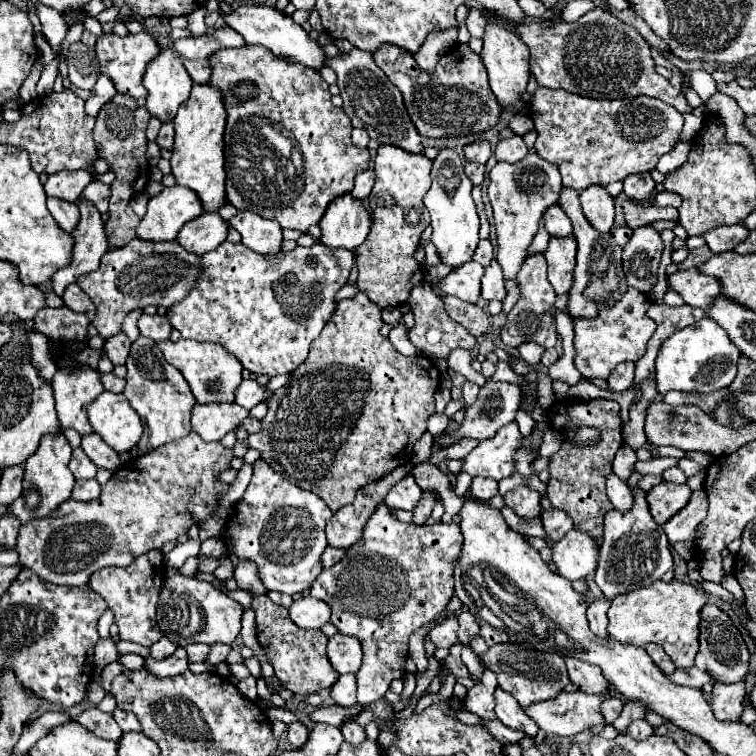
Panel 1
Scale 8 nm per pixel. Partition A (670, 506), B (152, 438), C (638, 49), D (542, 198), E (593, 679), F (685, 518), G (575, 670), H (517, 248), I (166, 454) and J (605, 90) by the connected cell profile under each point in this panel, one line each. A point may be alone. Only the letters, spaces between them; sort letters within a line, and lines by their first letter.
A
B
C J
D H
E G
F
I

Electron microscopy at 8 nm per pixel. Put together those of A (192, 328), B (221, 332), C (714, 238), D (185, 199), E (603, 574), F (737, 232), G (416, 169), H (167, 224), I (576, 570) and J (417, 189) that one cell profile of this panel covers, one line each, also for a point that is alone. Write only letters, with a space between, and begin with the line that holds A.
A B
C F
D H
E
G J
I

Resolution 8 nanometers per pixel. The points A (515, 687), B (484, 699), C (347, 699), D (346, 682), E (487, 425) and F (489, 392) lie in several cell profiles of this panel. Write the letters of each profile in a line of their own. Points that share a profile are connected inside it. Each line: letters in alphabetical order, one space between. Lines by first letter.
A
B
C D
E F

